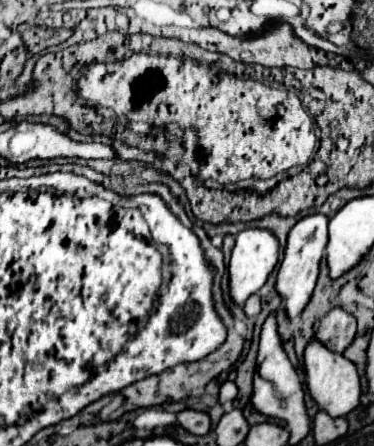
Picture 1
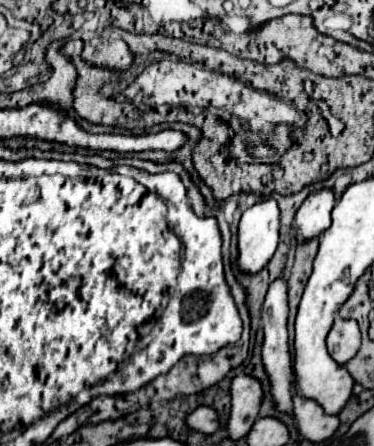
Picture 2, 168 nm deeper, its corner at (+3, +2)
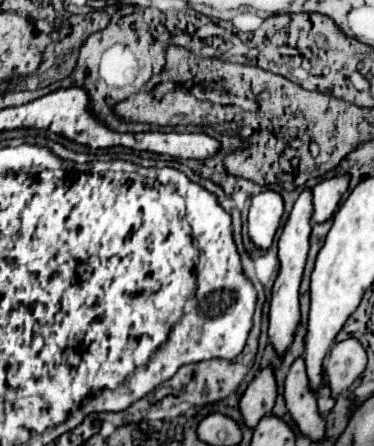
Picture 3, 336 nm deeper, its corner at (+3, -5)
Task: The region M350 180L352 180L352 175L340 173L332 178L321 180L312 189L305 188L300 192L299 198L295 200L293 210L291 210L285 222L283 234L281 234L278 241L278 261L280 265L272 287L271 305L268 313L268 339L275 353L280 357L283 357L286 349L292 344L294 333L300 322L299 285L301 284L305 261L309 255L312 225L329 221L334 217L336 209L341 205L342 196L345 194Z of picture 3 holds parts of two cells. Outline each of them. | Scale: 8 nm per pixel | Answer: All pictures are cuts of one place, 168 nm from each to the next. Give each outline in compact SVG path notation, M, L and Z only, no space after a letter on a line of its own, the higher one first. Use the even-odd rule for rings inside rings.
M340 173L332 178L325 178L315 185L313 190L312 223L323 223L334 217L336 209L341 205L343 194L349 186L352 175Z
M305 188L300 192L298 197L295 200L293 210L291 210L285 222L283 234L281 234L281 238L278 241L278 261L280 265L276 273L277 276L274 280L274 286L272 287L271 305L268 313L268 339L275 353L280 357L283 357L286 349L292 344L294 333L300 322L299 285L301 284L305 261L309 255L310 234L313 225L313 190L311 188Z

